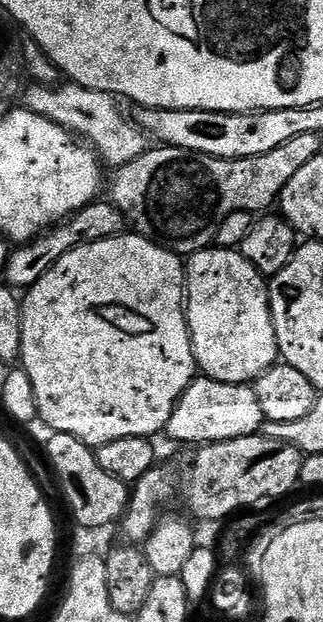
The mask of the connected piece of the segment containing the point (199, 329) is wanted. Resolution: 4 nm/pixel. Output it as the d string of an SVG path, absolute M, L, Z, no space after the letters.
M211 247L189 254L185 262L184 304L194 364L201 376L220 383L248 385L276 364L280 354L270 314L267 278L237 248Z

